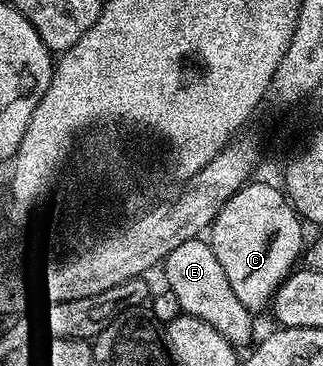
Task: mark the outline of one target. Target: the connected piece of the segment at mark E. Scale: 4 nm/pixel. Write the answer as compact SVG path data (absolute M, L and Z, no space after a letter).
M197 238L190 242L182 242L182 246L170 250L170 254L164 259L162 271L164 271L165 278L168 279L167 287L178 298L181 309L187 315L202 318L202 322L214 326L214 330L218 330L218 334L225 336L234 346L241 346L240 344L246 343L251 338L253 313L238 298L234 286L230 286L230 278L226 276L222 262L218 262L212 245L207 239Z

